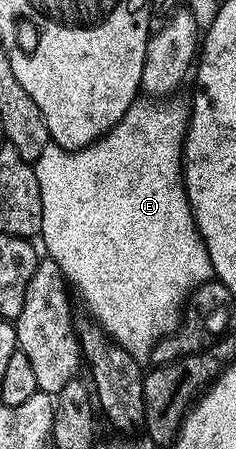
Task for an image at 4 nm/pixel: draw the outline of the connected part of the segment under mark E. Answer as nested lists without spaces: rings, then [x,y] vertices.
[[[140,96],[132,103],[131,108],[110,127],[100,138],[83,146],[80,150],[67,150],[55,144],[48,145],[38,156],[34,164],[38,176],[38,188],[42,192],[42,228],[39,237],[44,238],[47,257],[54,259],[62,268],[65,279],[73,291],[80,293],[82,301],[88,305],[90,313],[96,317],[95,325],[123,350],[133,354],[137,360],[144,360],[152,353],[158,343],[167,338],[181,325],[182,311],[186,303],[199,286],[213,277],[210,256],[206,252],[206,244],[196,226],[196,218],[192,215],[192,206],[188,202],[188,192],[184,187],[184,135],[188,132],[190,110],[187,105],[175,102],[172,96]]]

